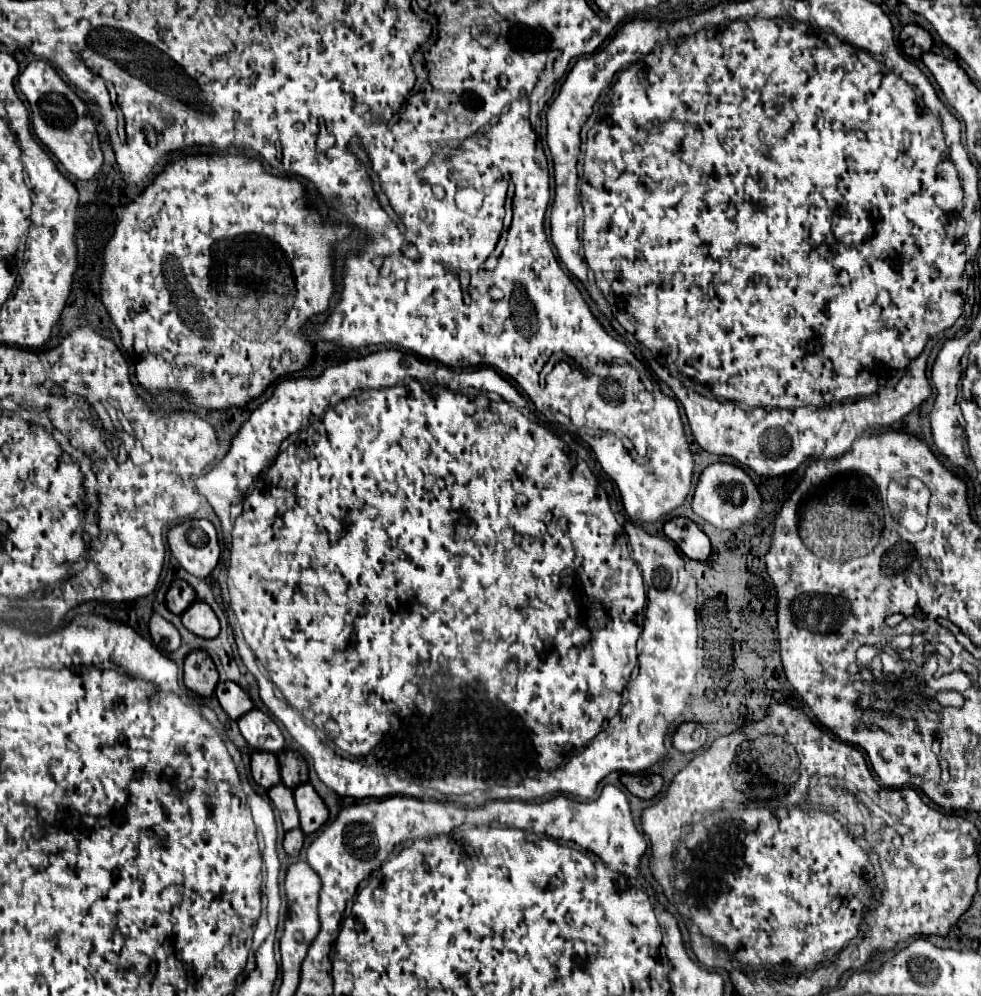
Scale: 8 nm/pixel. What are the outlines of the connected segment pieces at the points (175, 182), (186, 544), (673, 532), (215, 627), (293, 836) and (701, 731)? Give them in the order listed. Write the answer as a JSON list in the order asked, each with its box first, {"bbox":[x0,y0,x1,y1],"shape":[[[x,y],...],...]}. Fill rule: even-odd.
[{"bbox":[102,156,350,408],"shape":[[[184,156],[170,166],[164,168],[162,174],[154,178],[154,182],[134,198],[126,208],[122,218],[116,222],[116,230],[112,240],[104,252],[104,268],[102,268],[102,302],[120,330],[124,350],[136,362],[136,378],[138,382],[156,392],[164,388],[174,388],[178,392],[188,394],[192,404],[202,408],[230,408],[244,406],[250,398],[258,398],[276,378],[284,374],[292,374],[302,370],[310,356],[312,348],[308,346],[302,326],[314,314],[320,314],[328,308],[328,300],[334,292],[332,284],[332,244],[350,234],[348,224],[324,224],[322,218],[306,208],[304,188],[294,178],[280,178],[268,174],[258,160],[246,156]]]},{"bbox":[168,520,220,578],"shape":[[[186,520],[168,532],[168,546],[180,566],[196,576],[208,578],[220,560],[216,528],[208,520]]]},{"bbox":[664,518,710,560],"shape":[[[672,518],[664,524],[664,534],[676,542],[680,552],[690,560],[708,560],[710,540],[708,536],[688,518]]]},{"bbox":[182,602,220,638],"shape":[[[194,602],[184,614],[182,624],[200,638],[216,638],[220,634],[220,622],[214,610],[206,602]]]},{"bbox":[284,828,304,856],"shape":[[[294,828],[290,832],[286,832],[284,836],[284,852],[288,856],[298,856],[300,850],[302,850],[302,844],[304,844],[304,834],[300,828]]]},{"bbox":[674,722,708,752],"shape":[[[686,722],[680,724],[680,728],[674,734],[674,748],[680,752],[698,752],[704,748],[708,740],[708,732],[702,724]]]}]

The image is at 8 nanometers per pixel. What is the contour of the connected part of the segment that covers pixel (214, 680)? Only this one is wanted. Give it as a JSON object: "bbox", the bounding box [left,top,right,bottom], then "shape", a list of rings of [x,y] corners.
{"bbox":[184,650,218,698],"shape":[[[194,650],[184,660],[184,684],[188,690],[196,692],[202,698],[210,698],[214,694],[214,688],[218,684],[218,672],[202,650]]]}

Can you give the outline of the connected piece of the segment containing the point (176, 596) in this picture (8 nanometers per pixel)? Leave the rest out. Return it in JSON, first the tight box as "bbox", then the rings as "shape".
{"bbox":[166,580,196,616],"shape":[[[174,580],[166,594],[166,608],[172,614],[180,616],[194,600],[196,600],[196,594],[194,594],[192,586],[188,586],[184,580]]]}

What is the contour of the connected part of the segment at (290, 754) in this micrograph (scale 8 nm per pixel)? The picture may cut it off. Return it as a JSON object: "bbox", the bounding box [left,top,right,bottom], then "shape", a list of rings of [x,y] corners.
{"bbox":[278,750,308,790],"shape":[[[284,750],[284,752],[278,754],[278,762],[280,762],[280,774],[282,774],[284,786],[294,790],[300,784],[308,782],[308,766],[306,766],[300,752]]]}

